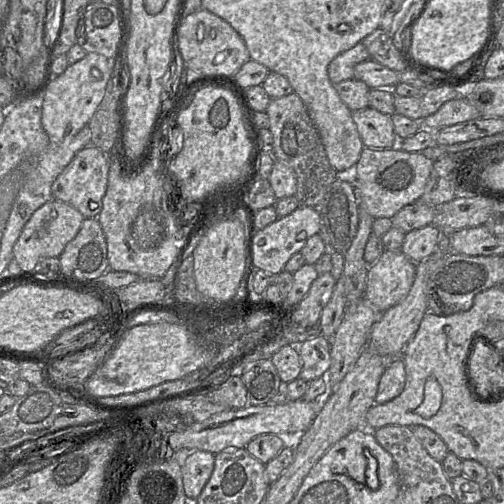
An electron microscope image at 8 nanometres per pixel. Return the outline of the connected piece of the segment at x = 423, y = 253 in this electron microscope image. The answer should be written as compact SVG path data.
M435 225L411 230L405 233L401 252L417 263L434 252L439 242L439 234L440 230Z

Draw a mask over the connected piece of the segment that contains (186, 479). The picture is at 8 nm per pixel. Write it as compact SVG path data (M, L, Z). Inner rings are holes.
M198 450L192 451L183 461L179 458L183 488L186 497L197 498L209 480L215 462L215 454Z

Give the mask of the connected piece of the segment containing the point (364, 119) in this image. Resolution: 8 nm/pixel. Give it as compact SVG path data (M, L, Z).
M366 107L352 111L352 118L365 147L380 150L398 145L391 116Z

